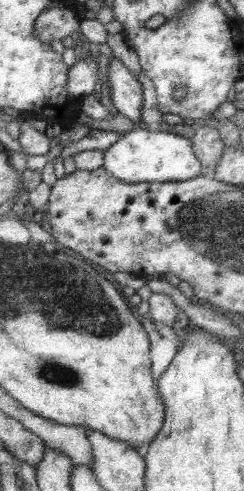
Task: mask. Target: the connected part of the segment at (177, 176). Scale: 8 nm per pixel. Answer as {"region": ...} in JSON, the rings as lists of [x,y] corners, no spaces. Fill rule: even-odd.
{"region":[[[135,126],[116,142],[103,150],[104,170],[122,182],[180,182],[196,177],[200,172],[199,160],[190,139],[170,134],[163,128]]]}

